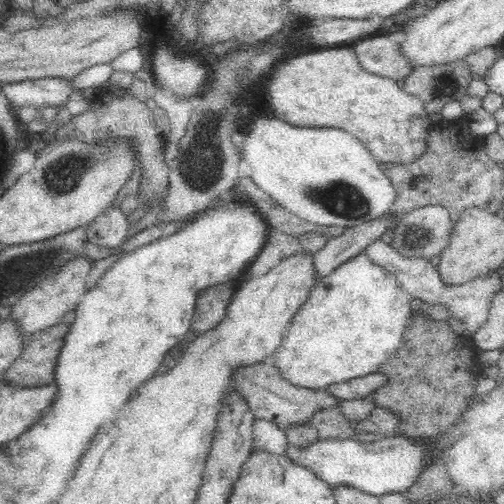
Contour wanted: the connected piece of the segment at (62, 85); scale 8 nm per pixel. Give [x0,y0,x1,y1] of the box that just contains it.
[2,78,72,108]

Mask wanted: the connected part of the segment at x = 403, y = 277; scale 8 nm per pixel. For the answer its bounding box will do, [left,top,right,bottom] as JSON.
[363,239,502,340]

